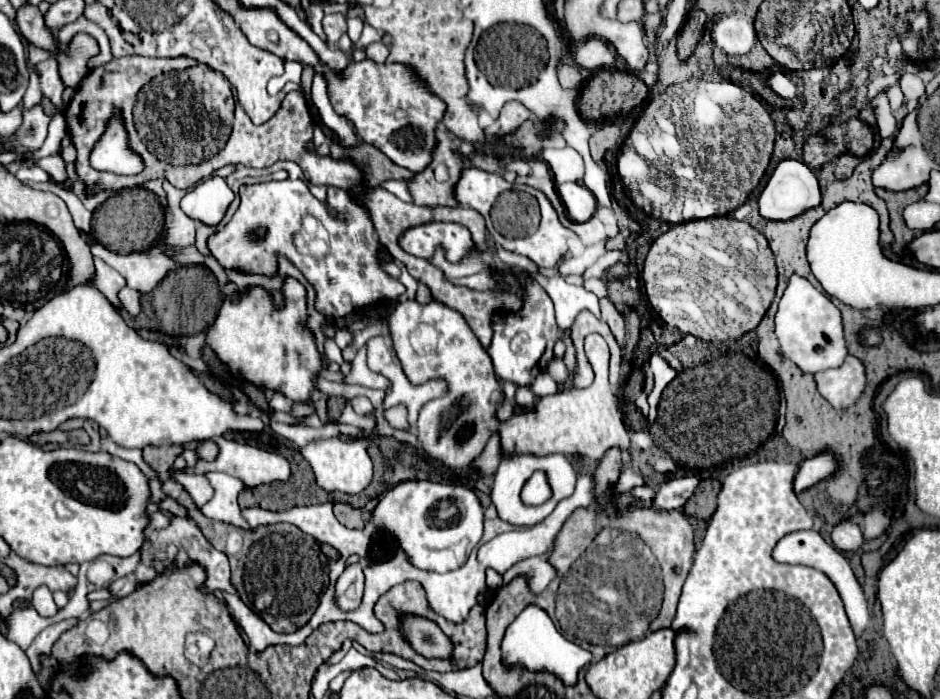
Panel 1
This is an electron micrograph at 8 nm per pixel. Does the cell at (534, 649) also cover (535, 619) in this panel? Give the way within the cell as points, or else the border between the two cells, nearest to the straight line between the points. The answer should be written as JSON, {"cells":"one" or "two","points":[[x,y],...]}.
{"cells":"one","points":[[538,634]]}

